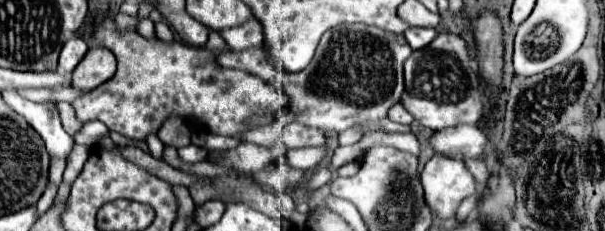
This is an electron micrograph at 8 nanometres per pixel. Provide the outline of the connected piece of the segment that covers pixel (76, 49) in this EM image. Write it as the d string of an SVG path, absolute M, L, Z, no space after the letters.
M71 37L65 45L63 45L63 51L61 51L61 57L59 57L59 69L65 71L65 73L71 73L79 61L83 59L83 55L87 53L87 43L79 37Z

